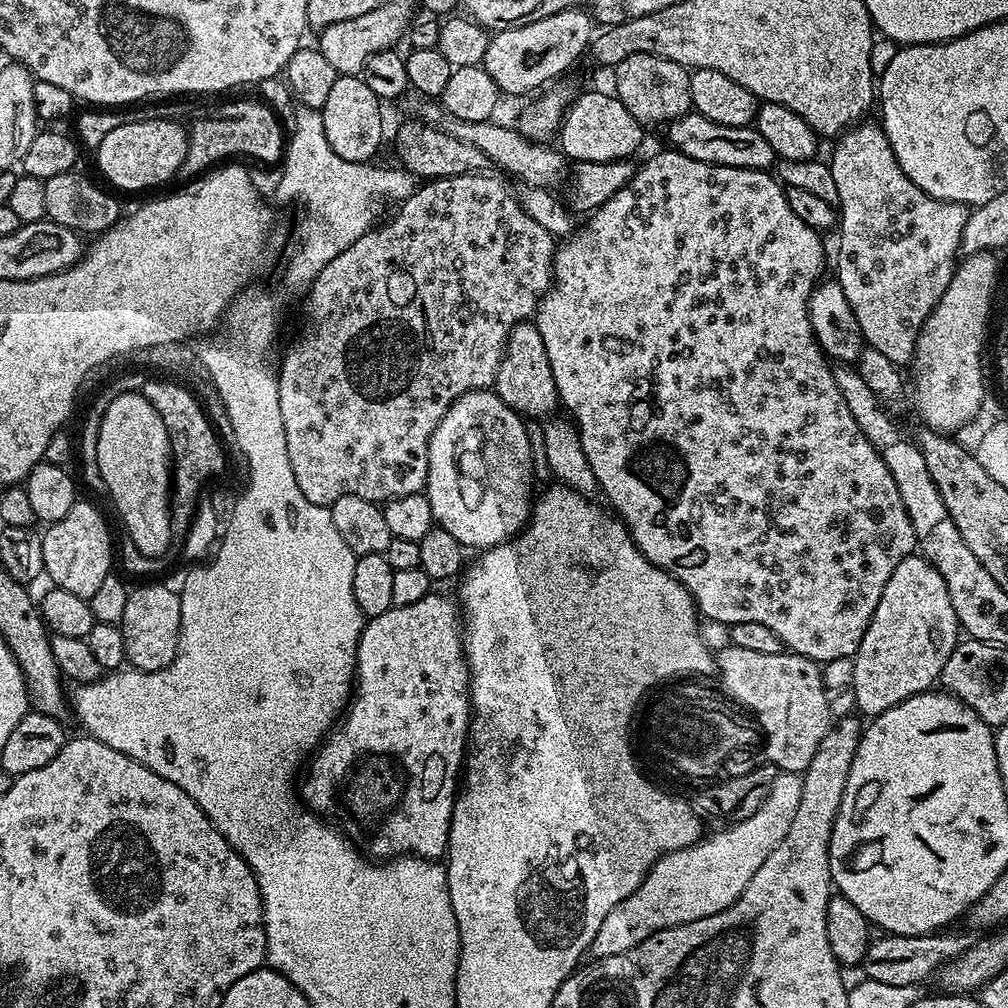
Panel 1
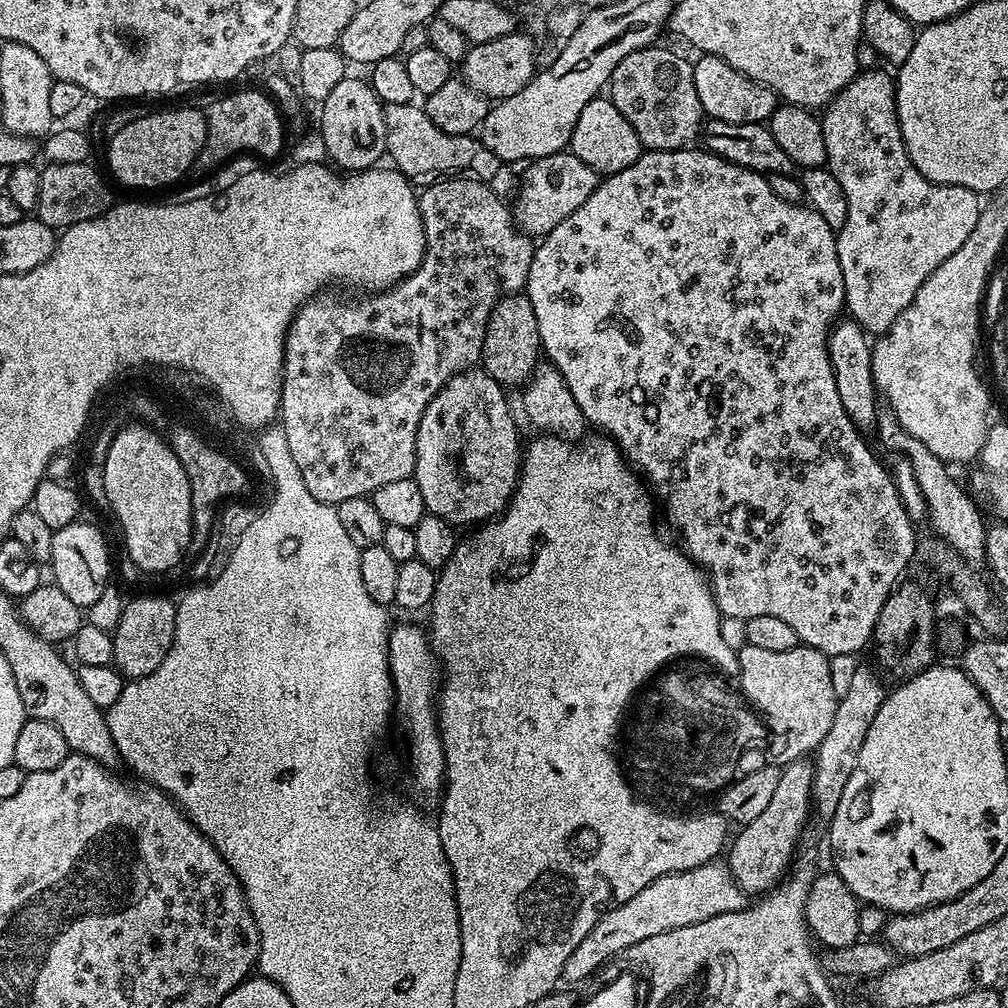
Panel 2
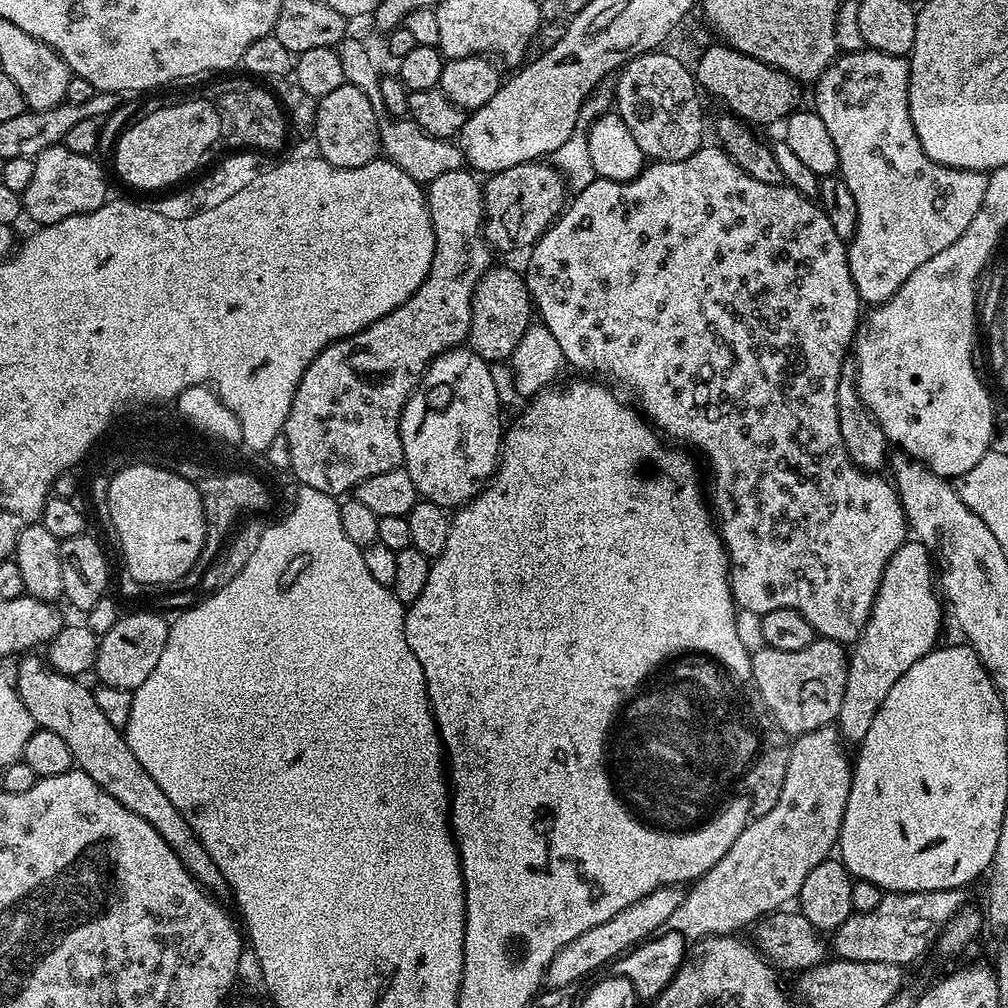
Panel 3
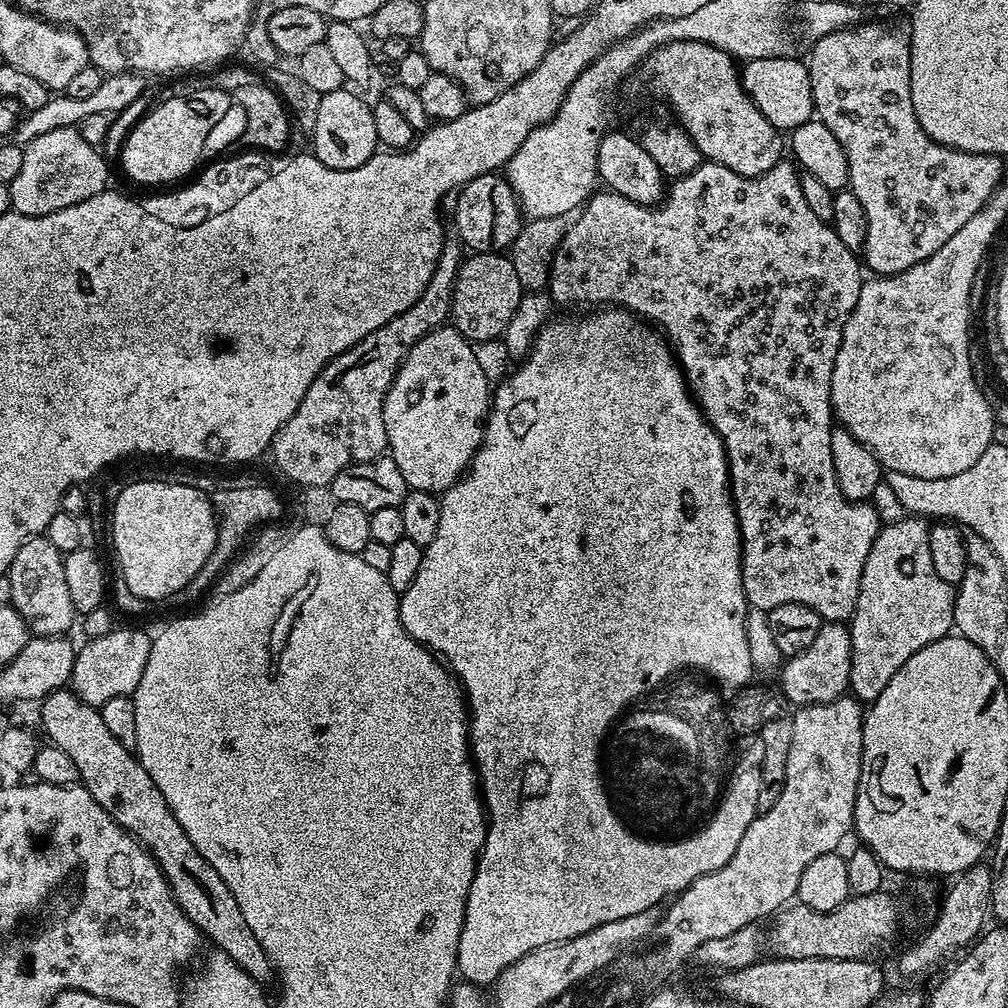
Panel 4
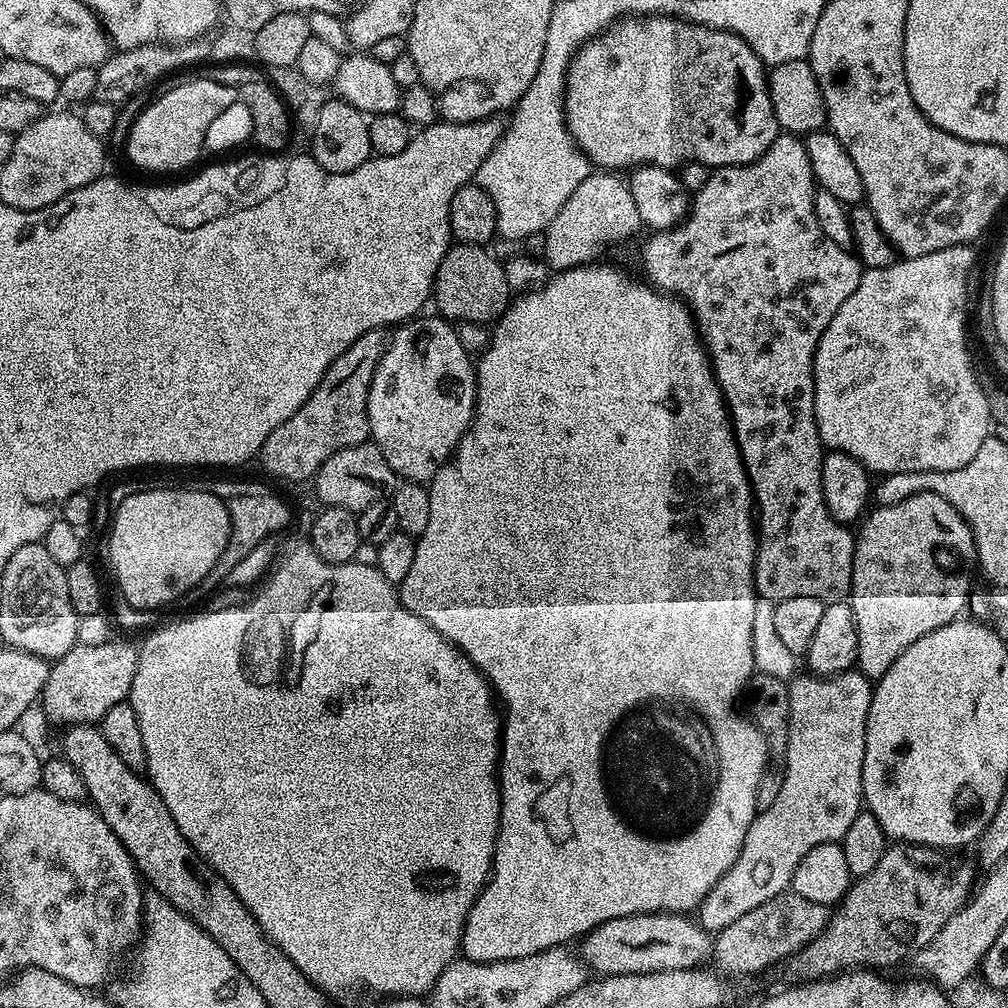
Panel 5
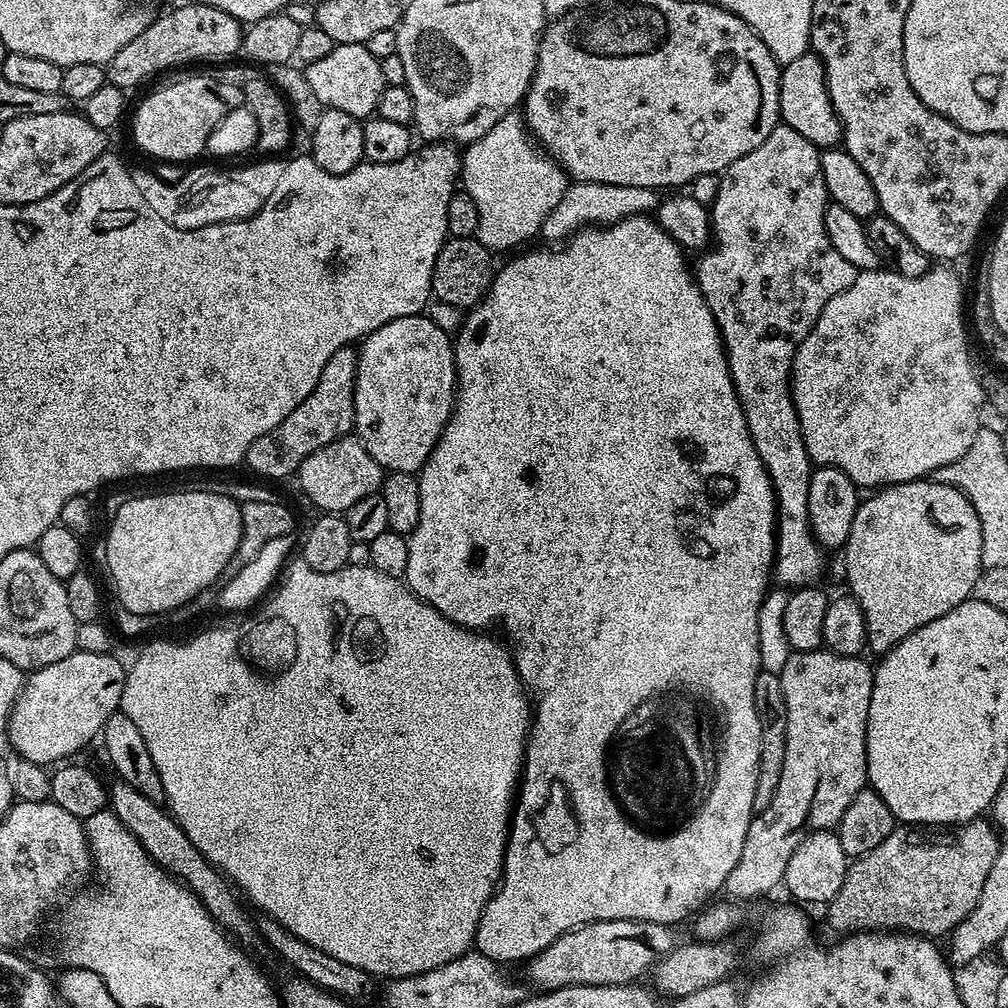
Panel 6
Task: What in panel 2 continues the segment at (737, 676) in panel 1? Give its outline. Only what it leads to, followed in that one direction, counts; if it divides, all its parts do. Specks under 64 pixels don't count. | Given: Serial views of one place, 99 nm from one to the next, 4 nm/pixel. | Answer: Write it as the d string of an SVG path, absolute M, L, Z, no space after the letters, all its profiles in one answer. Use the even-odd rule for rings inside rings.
M745 644L738 655L738 688L762 717L770 733L766 744L768 756L772 759L769 761L773 765L783 766L811 757L822 738L826 738L830 722L834 722L838 688L836 692L836 684L832 681L833 661L823 652L803 646L774 654L774 650L762 650L759 646Z

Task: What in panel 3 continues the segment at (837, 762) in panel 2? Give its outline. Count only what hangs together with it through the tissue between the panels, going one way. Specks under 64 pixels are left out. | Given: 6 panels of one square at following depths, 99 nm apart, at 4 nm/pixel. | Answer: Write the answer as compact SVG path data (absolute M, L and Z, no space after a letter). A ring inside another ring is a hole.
M912 538L892 555L878 586L878 594L872 603L870 618L855 644L851 645L846 690L842 694L842 706L838 717L838 731L849 745L859 745L860 741L866 738L870 722L874 722L874 714L878 714L882 702L886 702L886 694L890 694L890 686L894 686L894 682L898 682L898 678L902 678L902 674L906 674L906 670L910 670L910 666L914 666L918 658L922 658L937 647L940 619L946 616L946 612L945 609L944 612L940 609L942 600L934 583L934 572L932 576L933 553L930 548L928 553L928 548L927 543Z

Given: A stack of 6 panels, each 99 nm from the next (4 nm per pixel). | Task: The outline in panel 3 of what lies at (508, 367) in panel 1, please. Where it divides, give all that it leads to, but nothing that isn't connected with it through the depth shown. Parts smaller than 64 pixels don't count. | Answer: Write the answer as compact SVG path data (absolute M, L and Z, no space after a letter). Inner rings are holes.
M493 266L476 283L472 295L472 329L468 331L467 347L486 361L507 361L514 354L533 316L534 305L523 275L512 268Z

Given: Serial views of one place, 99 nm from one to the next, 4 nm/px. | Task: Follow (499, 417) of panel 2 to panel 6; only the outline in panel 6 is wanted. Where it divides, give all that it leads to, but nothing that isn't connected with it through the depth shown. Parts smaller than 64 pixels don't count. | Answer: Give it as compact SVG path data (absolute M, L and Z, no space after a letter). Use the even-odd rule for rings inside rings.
M427 314L419 316L407 316L406 318L394 318L394 322L386 322L386 326L378 326L365 336L359 345L356 354L356 381L354 382L354 435L362 442L366 454L378 462L378 466L388 472L411 472L419 473L420 467L428 460L429 454L434 450L434 446L440 441L442 430L452 413L452 406L456 403L456 349L454 340L449 333L444 332Z

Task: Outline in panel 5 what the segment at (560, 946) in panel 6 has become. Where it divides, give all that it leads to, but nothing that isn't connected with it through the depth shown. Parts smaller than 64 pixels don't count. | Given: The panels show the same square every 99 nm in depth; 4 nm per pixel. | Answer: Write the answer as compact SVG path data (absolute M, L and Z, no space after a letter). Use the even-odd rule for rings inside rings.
M643 912L641 916L602 922L583 937L583 963L600 976L654 974L662 970L701 967L712 955L714 936L695 919L688 919L692 918L679 912Z

